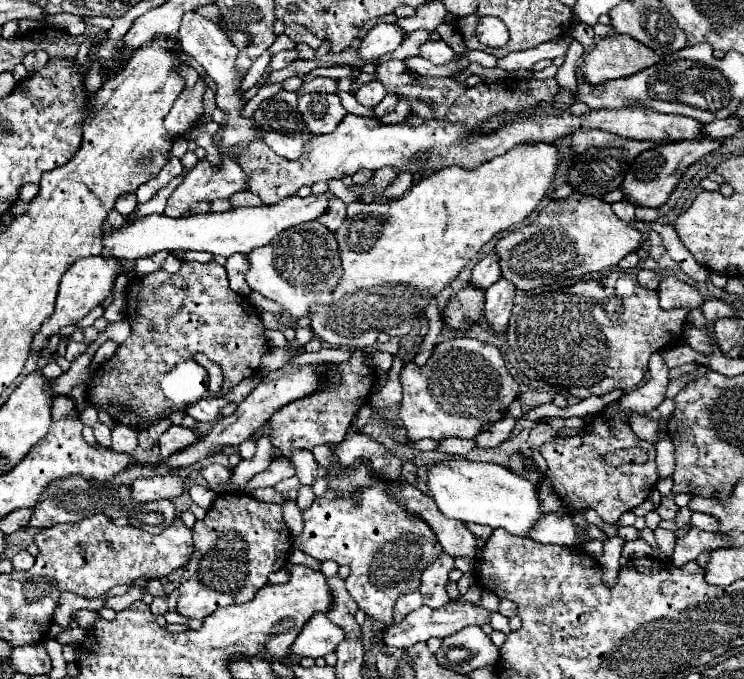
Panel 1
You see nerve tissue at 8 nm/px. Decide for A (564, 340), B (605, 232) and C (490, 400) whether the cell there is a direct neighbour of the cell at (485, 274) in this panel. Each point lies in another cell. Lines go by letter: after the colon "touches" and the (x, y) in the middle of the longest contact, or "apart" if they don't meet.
A: apart
B: touches (499, 261)
C: apart

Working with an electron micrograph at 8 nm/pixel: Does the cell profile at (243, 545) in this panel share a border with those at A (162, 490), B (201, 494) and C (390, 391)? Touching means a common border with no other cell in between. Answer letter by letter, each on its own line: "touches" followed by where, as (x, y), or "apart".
A: apart
B: touches (212, 502)
C: apart

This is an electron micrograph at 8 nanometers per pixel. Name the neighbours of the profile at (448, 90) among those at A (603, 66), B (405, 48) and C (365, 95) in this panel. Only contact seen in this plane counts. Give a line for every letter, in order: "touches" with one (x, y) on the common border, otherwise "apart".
A: apart
B: touches (391, 59)
C: touches (383, 85)

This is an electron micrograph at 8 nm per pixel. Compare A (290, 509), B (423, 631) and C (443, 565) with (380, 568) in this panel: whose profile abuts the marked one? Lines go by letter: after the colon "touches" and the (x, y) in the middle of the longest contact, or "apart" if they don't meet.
A: touches (303, 525)
B: touches (384, 631)
C: touches (425, 569)

